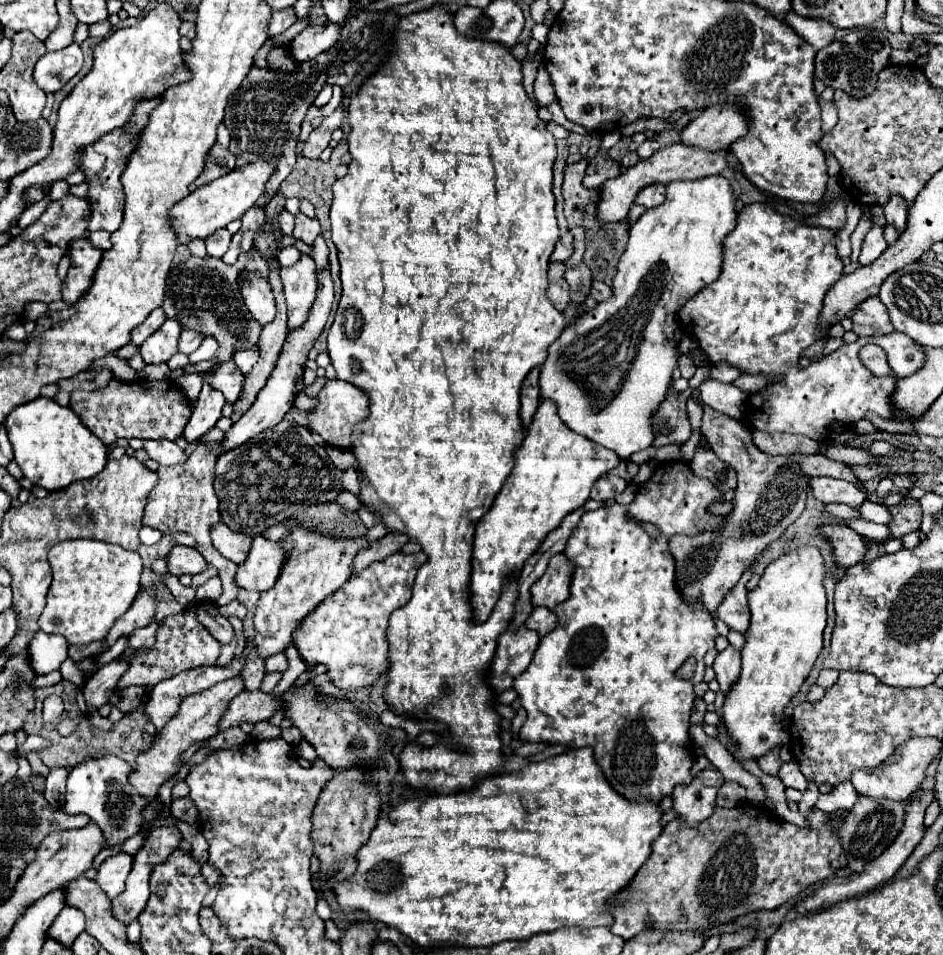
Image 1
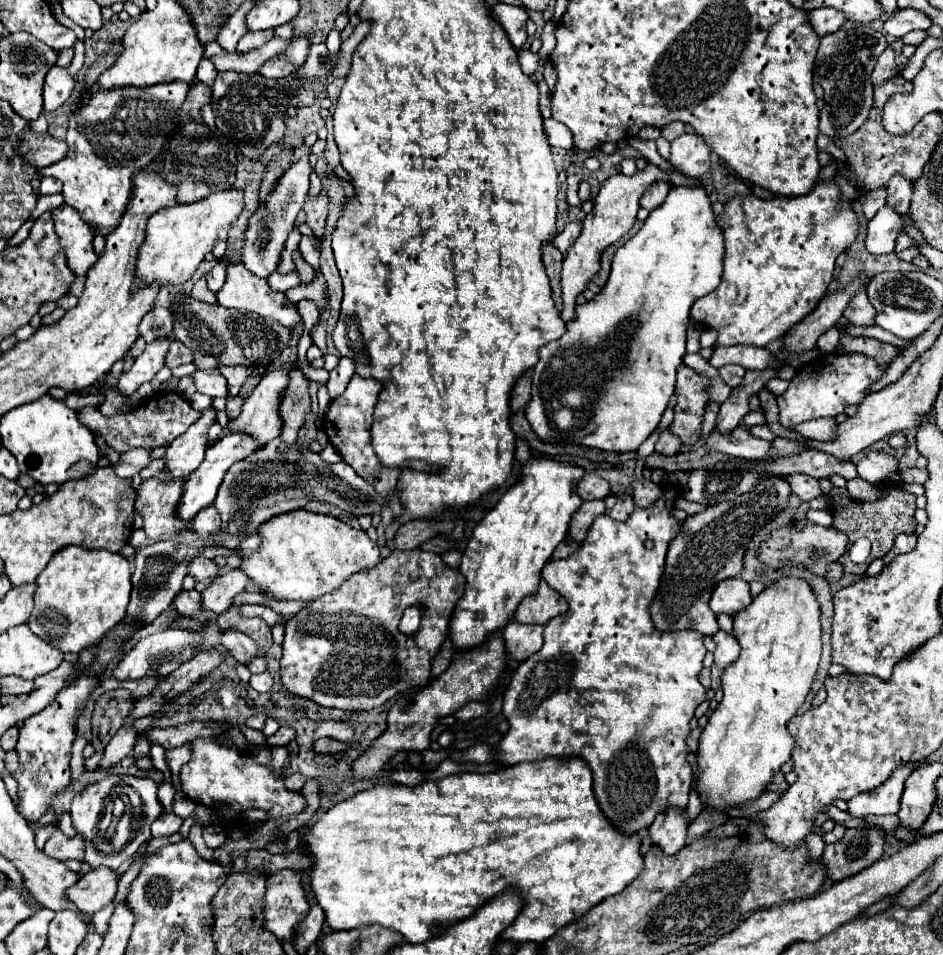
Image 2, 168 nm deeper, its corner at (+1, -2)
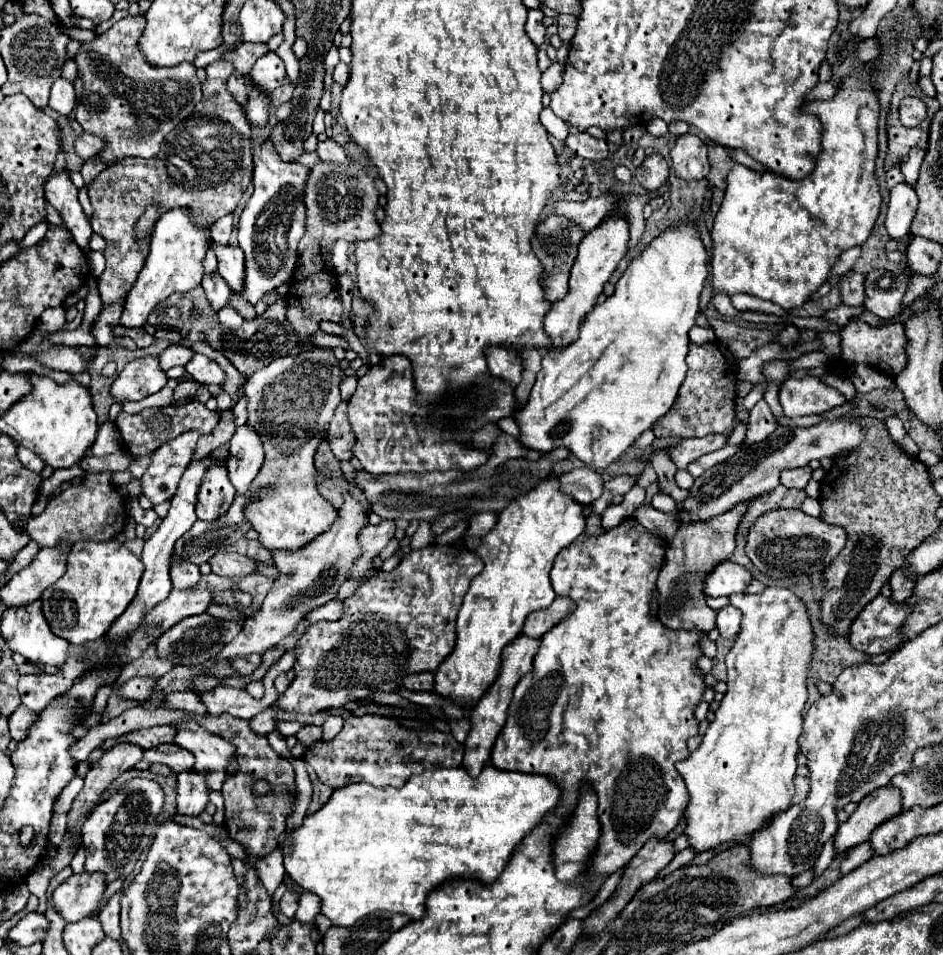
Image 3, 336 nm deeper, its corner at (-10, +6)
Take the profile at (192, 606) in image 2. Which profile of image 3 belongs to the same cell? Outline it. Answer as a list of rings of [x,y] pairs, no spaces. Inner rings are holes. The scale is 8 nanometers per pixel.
[[[174,563],[170,567],[170,577],[174,589],[194,589],[200,581],[200,571],[192,563]]]

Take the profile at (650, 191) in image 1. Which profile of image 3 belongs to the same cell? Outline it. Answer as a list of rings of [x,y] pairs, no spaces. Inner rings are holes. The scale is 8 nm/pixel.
[[[658,153],[646,157],[644,163],[636,169],[636,179],[640,181],[640,185],[652,193],[664,187],[668,183],[668,177],[670,177],[670,167]]]

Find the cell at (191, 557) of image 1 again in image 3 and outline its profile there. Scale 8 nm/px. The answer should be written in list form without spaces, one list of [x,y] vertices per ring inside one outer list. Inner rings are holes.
[[[218,553],[208,563],[212,567],[212,573],[222,575],[222,577],[232,577],[232,579],[244,577],[256,571],[256,561],[238,553]]]

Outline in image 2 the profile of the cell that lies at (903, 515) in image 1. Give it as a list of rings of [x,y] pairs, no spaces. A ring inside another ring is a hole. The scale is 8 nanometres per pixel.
[[[887,481],[883,485],[885,485],[885,489],[883,489],[883,493],[881,493],[881,497],[877,501],[853,501],[847,507],[831,507],[833,527],[839,529],[839,531],[843,531],[849,537],[849,545],[853,545],[859,537],[867,537],[871,541],[871,545],[873,545],[869,559],[865,563],[861,563],[861,565],[851,563],[847,553],[841,555],[841,559],[837,563],[843,565],[843,569],[845,569],[847,575],[853,575],[853,573],[855,575],[863,575],[867,571],[867,567],[869,567],[871,561],[881,559],[881,557],[885,557],[891,551],[891,547],[895,545],[895,537],[899,533],[907,533],[907,535],[915,533],[915,527],[917,527],[917,521],[913,517],[915,509],[917,509],[915,507],[915,495],[909,493],[909,491],[905,491],[899,483],[889,483]]]

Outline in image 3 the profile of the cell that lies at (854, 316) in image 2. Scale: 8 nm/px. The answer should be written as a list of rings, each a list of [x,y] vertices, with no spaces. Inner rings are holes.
[[[850,273],[840,281],[840,291],[842,291],[842,303],[846,305],[856,305],[864,307],[864,281],[866,277],[860,273]]]

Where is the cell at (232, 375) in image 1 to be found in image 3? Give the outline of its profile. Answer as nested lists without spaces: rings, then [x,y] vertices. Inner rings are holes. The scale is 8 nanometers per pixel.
[[[194,355],[188,361],[186,371],[200,385],[212,385],[212,383],[214,385],[222,385],[226,381],[226,375],[224,375],[222,367],[216,361],[208,359],[206,355]]]

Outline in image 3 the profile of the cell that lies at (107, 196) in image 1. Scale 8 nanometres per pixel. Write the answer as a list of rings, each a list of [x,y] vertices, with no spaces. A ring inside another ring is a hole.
[[[132,17],[114,23],[106,33],[98,35],[92,43],[80,47],[74,57],[78,73],[84,77],[84,95],[78,101],[76,121],[86,133],[98,135],[104,147],[90,161],[118,163],[126,157],[154,157],[160,151],[164,137],[192,113],[194,105],[202,99],[200,81],[192,63],[162,69],[150,67],[138,51],[138,39],[144,31],[144,17]]]

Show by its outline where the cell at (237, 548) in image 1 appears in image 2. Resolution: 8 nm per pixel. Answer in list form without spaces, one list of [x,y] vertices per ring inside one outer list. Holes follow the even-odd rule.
[[[213,505],[209,507],[203,507],[195,517],[193,517],[193,523],[195,523],[195,531],[201,535],[201,537],[209,537],[213,533],[219,531],[219,513],[215,511]]]

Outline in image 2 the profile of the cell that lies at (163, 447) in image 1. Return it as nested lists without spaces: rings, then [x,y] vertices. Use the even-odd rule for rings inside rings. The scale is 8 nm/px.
[[[131,449],[131,451],[123,453],[117,463],[111,463],[111,467],[115,469],[115,475],[119,475],[123,479],[131,479],[147,465],[149,465],[149,451],[145,451],[145,449]]]

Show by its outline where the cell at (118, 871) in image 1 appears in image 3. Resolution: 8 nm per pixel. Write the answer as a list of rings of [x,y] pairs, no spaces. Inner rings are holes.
[[[84,871],[68,877],[62,885],[56,887],[52,893],[52,905],[68,923],[72,923],[92,913],[100,913],[106,887],[106,875]]]

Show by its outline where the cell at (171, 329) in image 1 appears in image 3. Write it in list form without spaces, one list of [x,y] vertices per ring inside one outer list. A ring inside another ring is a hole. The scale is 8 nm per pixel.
[[[146,355],[146,357],[140,357],[140,359],[128,363],[124,367],[124,371],[112,383],[114,401],[118,401],[118,403],[122,403],[126,399],[140,401],[140,399],[160,391],[166,385],[168,377],[160,369],[158,357],[160,355]]]

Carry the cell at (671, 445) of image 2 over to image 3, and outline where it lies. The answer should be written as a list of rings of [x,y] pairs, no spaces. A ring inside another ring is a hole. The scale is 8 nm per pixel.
[[[662,447],[662,449],[654,449],[652,457],[652,467],[656,469],[658,473],[658,481],[660,481],[660,491],[668,493],[676,503],[682,503],[684,499],[688,499],[688,491],[682,491],[676,481],[674,481],[674,473],[676,473],[676,467],[674,467],[674,461],[670,459],[670,451],[668,447]]]

